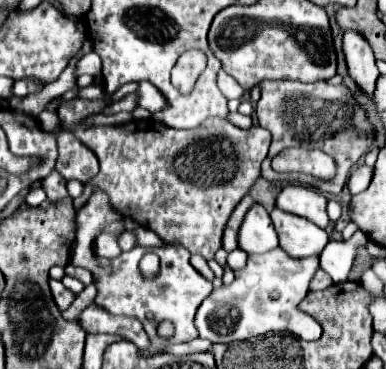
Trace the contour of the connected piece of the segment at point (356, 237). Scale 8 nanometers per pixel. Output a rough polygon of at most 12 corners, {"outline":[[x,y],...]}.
{"outline":[[367,236],[331,240],[321,268],[333,282],[345,282]]}

